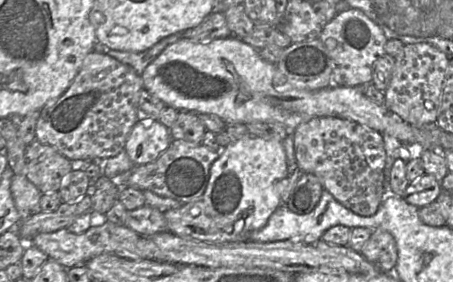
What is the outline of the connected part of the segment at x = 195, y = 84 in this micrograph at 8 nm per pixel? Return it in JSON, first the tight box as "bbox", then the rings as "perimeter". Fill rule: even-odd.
{"bbox":[142,37,426,145],"perimeter":[[[236,37],[216,38],[206,42],[179,39],[167,46],[142,74],[145,89],[178,111],[196,114],[215,114],[224,122],[278,123],[293,132],[298,125],[315,117],[339,117],[396,138],[403,145],[425,145],[426,130],[401,120],[385,106],[371,102],[357,87],[335,86],[319,90],[304,90],[290,86],[275,64],[263,60],[258,50]]]}

